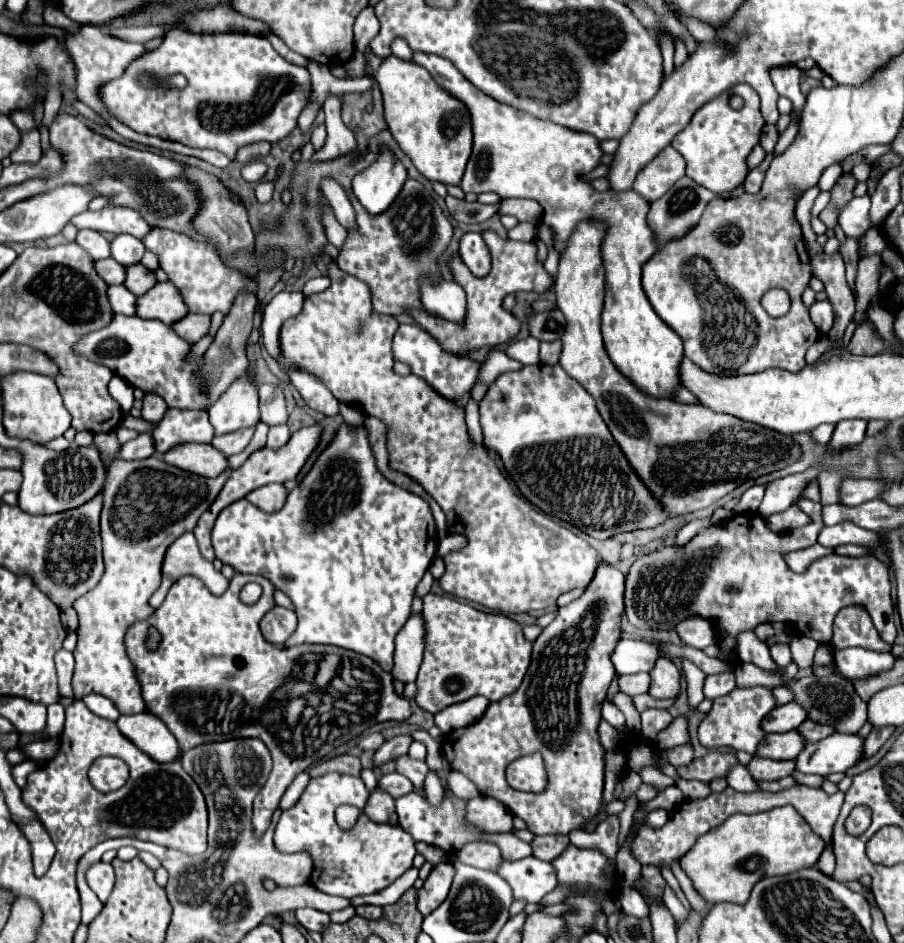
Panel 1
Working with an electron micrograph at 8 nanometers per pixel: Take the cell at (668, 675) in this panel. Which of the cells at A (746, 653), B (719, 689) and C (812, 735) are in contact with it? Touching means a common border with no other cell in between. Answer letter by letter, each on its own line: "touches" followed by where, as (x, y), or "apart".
A: apart
B: apart
C: apart

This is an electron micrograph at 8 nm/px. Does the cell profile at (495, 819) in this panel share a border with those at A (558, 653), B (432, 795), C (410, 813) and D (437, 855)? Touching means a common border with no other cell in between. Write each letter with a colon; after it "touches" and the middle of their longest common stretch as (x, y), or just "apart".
A: touches (499, 801)
B: apart
C: touches (471, 821)
D: apart

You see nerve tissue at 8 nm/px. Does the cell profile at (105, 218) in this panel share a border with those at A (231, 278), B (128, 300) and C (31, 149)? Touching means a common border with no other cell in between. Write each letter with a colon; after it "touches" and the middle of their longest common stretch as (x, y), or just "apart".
A: touches (146, 233)
B: apart
C: apart

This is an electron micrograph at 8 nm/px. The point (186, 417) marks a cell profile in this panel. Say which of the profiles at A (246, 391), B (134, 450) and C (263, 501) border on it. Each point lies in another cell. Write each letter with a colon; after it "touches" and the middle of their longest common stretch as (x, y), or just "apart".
A: touches (210, 423)
B: touches (153, 443)
C: apart

